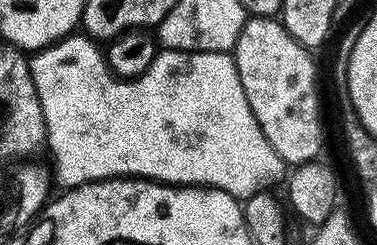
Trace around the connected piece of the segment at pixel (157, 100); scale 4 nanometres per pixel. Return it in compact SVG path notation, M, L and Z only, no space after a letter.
M73 35L42 49L31 58L32 78L38 91L38 99L42 103L42 115L45 116L47 129L47 148L52 148L52 157L56 160L54 181L61 190L77 189L83 185L93 185L95 181L118 181L121 179L139 179L156 181L160 185L179 185L181 187L203 187L217 189L229 193L237 201L243 203L254 195L269 190L272 183L283 182L286 177L286 166L278 151L270 147L250 103L246 99L246 91L242 87L242 79L238 75L235 56L226 53L170 53L160 51L156 54L156 62L135 81L126 81L116 76L108 65L105 50L87 35Z

